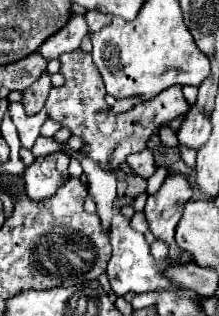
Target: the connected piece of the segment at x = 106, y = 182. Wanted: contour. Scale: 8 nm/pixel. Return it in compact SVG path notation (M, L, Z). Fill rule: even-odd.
M72 150L72 158L76 158L82 168L84 174L88 176L88 192L94 196L96 206L98 206L98 214L102 220L104 228L110 228L110 220L112 220L112 206L116 202L116 176L110 172L104 172L100 166L96 166L96 162L92 162L90 158L80 158L80 150Z

